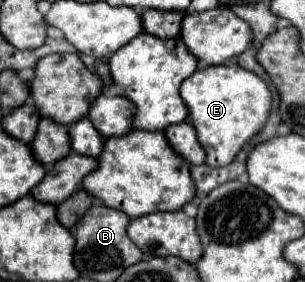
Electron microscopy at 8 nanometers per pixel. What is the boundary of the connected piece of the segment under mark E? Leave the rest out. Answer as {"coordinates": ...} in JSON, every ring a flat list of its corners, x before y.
{"coordinates":[[238,64,206,66,196,70,182,82,180,96,188,106,188,118,196,128,208,166,228,166,238,150,260,132,270,112,268,86,254,72,244,70]]}

